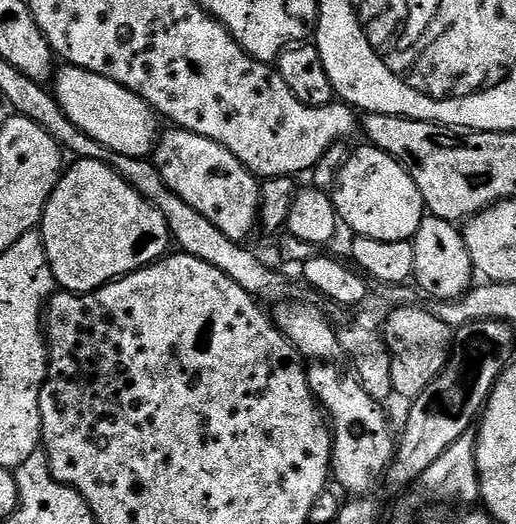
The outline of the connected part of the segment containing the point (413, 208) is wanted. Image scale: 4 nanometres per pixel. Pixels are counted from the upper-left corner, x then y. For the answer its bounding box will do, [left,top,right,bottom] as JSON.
[333,143,425,241]

